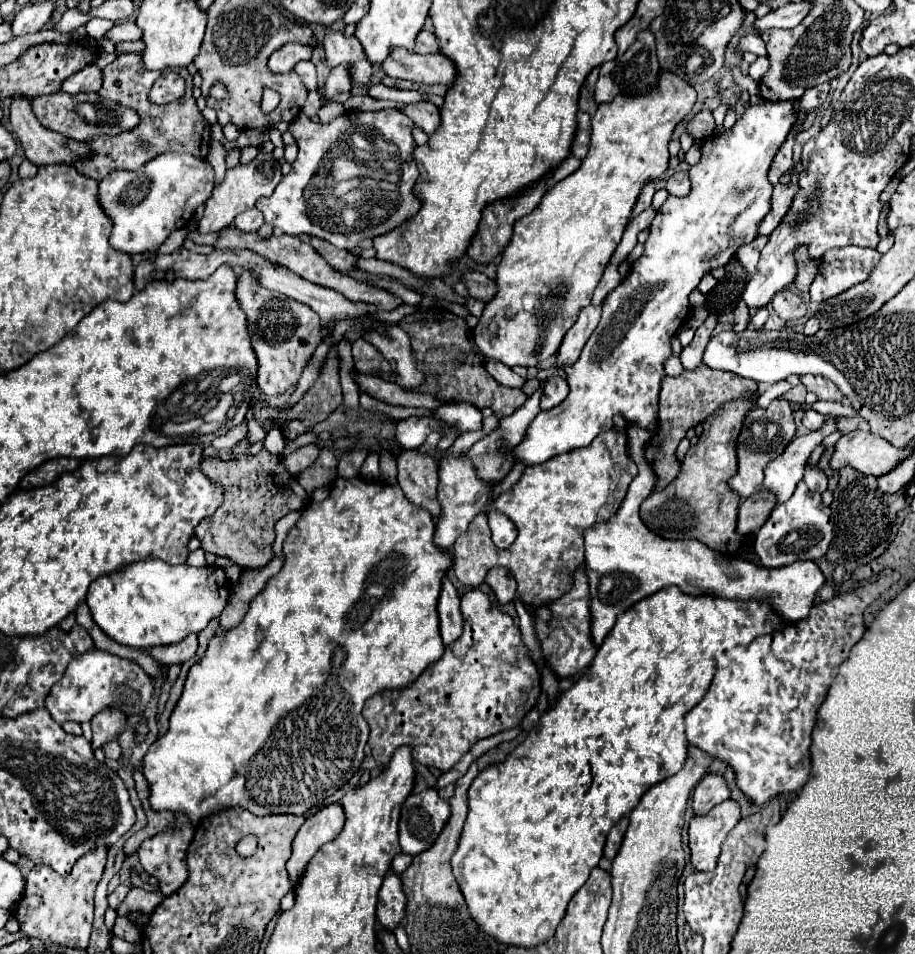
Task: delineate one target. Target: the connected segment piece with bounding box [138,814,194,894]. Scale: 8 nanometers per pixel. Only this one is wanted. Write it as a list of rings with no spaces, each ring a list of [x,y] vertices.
[[[178,816],[178,828],[146,838],[138,856],[142,868],[160,880],[162,894],[174,894],[188,878],[186,848],[194,836],[194,828],[186,816]]]

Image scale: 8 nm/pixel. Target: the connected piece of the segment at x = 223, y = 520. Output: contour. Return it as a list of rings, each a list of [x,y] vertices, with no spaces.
[[[244,438],[232,448],[234,458],[230,462],[212,456],[202,460],[204,476],[224,488],[224,502],[212,516],[196,526],[194,534],[202,542],[204,552],[228,556],[234,564],[244,568],[264,568],[272,560],[274,522],[298,510],[306,492],[298,484],[298,478],[286,470],[282,456],[274,456],[266,448],[258,454],[250,454],[250,448],[252,444]]]

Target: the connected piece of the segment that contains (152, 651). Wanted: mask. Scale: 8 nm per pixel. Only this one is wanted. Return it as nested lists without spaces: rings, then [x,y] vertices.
[[[194,636],[194,638],[184,638],[178,644],[171,644],[164,648],[146,648],[142,652],[152,656],[154,660],[158,660],[160,664],[172,666],[172,664],[182,664],[182,662],[190,660],[196,654],[196,648],[198,648],[198,640]]]

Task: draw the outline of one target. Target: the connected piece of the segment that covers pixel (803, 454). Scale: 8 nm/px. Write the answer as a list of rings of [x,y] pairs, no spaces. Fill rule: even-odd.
[[[826,420],[822,430],[808,432],[804,436],[794,438],[786,446],[786,450],[764,468],[764,482],[760,488],[772,492],[776,496],[778,504],[786,502],[792,496],[796,484],[804,476],[804,464],[806,464],[808,456],[834,430],[836,430],[834,420]]]

